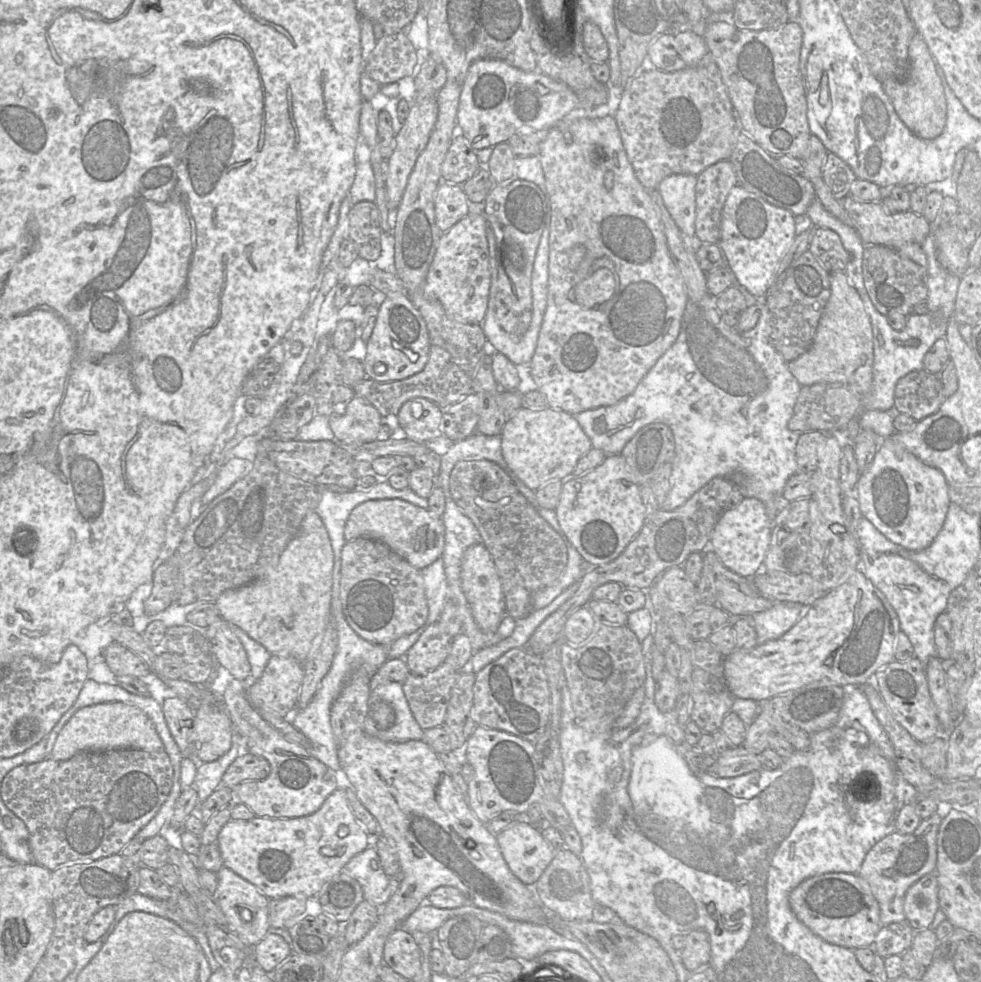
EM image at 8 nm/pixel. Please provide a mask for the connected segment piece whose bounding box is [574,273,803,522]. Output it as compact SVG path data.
M730 273L730 280L743 294L747 306L760 307L760 316L754 328L739 332L737 328L727 326L715 305L717 296L708 293L700 302L689 299L675 343L658 359L634 392L611 406L585 410L574 416L591 440L592 447L606 455L621 454L632 437L648 424L663 423L671 428L675 440L675 458L671 488L662 510L670 512L682 506L716 477L739 475L738 488L741 493L762 501L773 522L776 514L790 503L783 497L783 490L797 471L795 450L803 432L790 430L788 423L802 386L771 343L770 312L765 297L759 299L750 294L739 284L734 273Z

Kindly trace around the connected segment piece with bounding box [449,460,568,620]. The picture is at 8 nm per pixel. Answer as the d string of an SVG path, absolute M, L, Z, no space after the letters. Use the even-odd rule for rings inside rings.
M462 460L453 467L450 493L461 510L478 529L501 581L506 612L515 620L535 611L532 595L552 586L563 573L568 560L561 536L522 495L511 477L489 460Z

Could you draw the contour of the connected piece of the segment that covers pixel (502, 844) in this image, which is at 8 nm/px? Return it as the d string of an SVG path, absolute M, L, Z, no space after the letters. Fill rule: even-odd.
M515 821L496 834L499 849L511 872L533 887L556 854L556 850L528 821Z

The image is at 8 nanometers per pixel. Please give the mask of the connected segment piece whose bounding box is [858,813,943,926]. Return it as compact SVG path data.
M934 813L922 820L911 834L891 833L877 842L866 854L858 875L870 886L880 908L882 926L906 920L903 901L911 885L924 875L935 873L937 834L943 818Z

